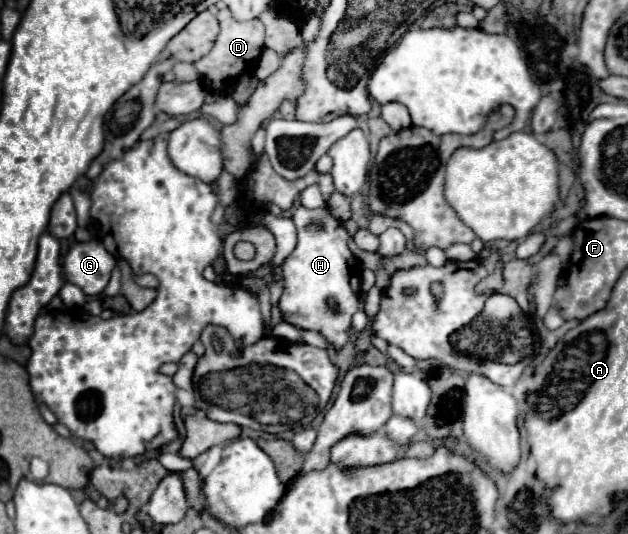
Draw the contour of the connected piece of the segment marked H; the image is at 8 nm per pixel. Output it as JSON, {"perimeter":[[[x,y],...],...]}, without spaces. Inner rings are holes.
{"perimeter":[[[300,206],[294,216],[298,226],[298,244],[294,252],[282,262],[284,270],[284,292],[280,298],[280,310],[288,324],[302,326],[306,330],[318,330],[334,346],[344,346],[350,338],[350,318],[360,304],[360,264],[348,248],[350,234],[344,224],[336,220],[328,208],[308,210]],[[312,222],[318,222],[322,230],[316,230]],[[328,298],[340,304],[342,312],[332,314]]]}

